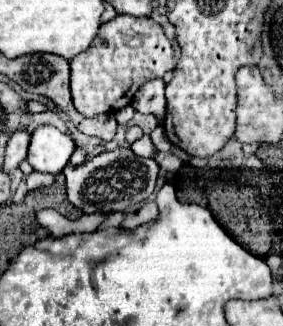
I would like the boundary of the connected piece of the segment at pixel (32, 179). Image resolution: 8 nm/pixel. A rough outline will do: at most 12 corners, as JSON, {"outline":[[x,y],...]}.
{"outline":[[34,171],[27,176],[28,191],[54,183],[55,176]]}

